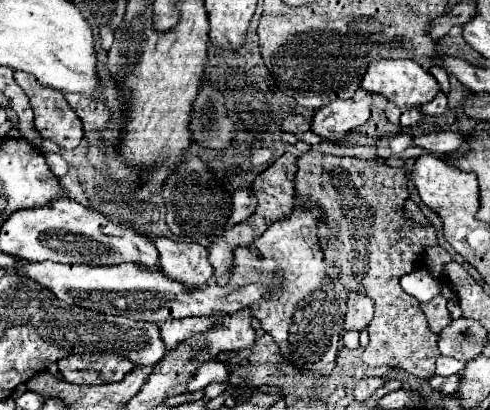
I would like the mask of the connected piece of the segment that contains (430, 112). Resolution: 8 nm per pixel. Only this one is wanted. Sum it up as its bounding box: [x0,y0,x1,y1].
[417,92,447,118]

